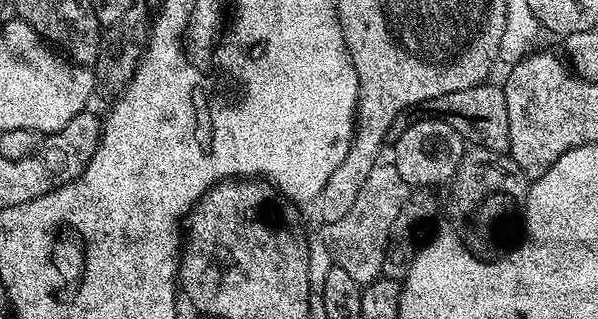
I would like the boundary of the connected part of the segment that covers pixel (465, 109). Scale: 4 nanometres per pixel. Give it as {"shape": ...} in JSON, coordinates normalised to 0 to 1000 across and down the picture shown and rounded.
{"shape":[[[826,257],[799,260],[794,273],[784,279],[764,279],[764,292],[744,292],[729,310],[719,310],[714,323],[699,323],[694,335],[681,335],[671,354],[664,354],[664,367],[657,379],[652,420],[666,429],[671,417],[677,417],[677,404],[684,404],[684,392],[691,392],[697,364],[726,367],[739,373],[742,386],[753,389],[768,423],[783,451],[796,461],[809,461],[819,473],[836,480],[846,476],[851,464],[851,329],[844,329],[844,292],[839,270],[829,266]]]}

